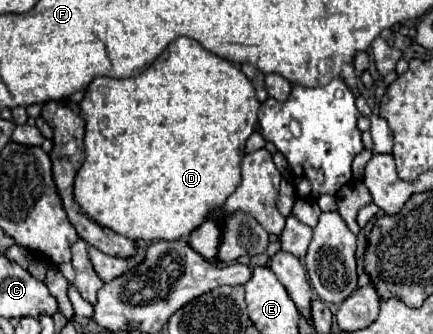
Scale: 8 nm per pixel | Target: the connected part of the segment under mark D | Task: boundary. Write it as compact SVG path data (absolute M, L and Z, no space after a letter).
M180 36L134 78L94 78L80 102L86 120L86 158L74 178L74 200L100 226L130 240L188 238L240 184L240 162L248 136L258 128L254 86L232 62Z

